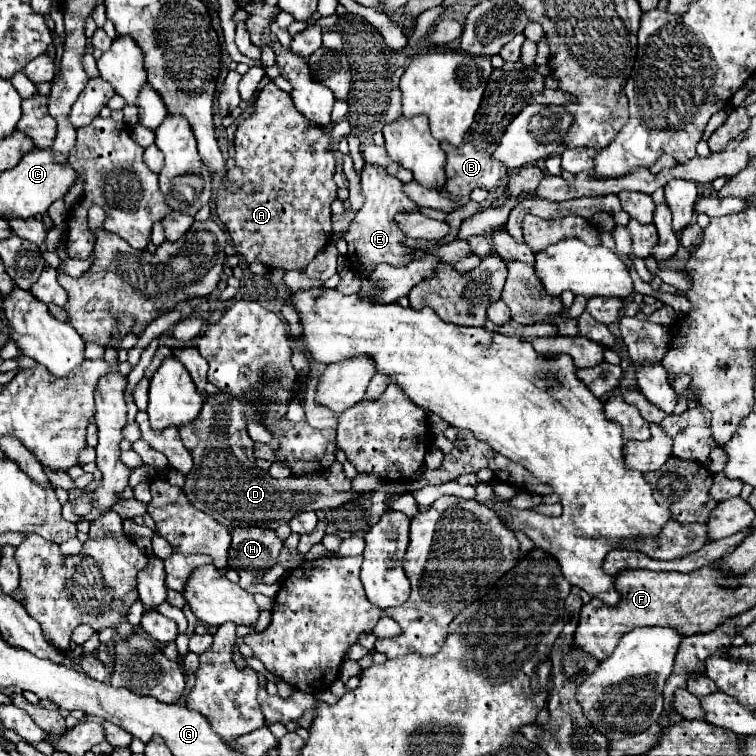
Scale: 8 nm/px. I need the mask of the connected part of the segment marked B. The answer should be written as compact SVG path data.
M506 62L502 70L494 70L480 110L476 112L476 122L472 124L472 130L468 130L468 134L464 136L464 146L456 148L456 146L448 146L448 142L444 144L444 152L446 152L446 186L442 186L444 192L448 192L452 198L466 198L474 188L482 188L488 192L496 192L504 178L508 176L508 168L492 158L492 152L496 150L500 136L504 134L504 130L508 128L508 122L512 122L512 116L516 116L532 98L532 94L538 94L544 90L544 76L538 76L536 66L526 68L522 66L522 62Z

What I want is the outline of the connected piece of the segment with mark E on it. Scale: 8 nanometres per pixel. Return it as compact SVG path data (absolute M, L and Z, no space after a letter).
M364 164L364 168L360 170L362 174L362 190L366 196L364 206L358 210L352 226L348 228L348 232L344 234L344 240L348 242L348 262L350 266L360 272L362 276L370 274L378 264L386 262L386 264L406 264L412 260L412 248L406 248L402 244L404 240L404 232L396 226L394 216L400 212L410 212L410 210L418 210L416 204L402 192L402 184L398 178L390 176L382 166L374 166L374 164Z

